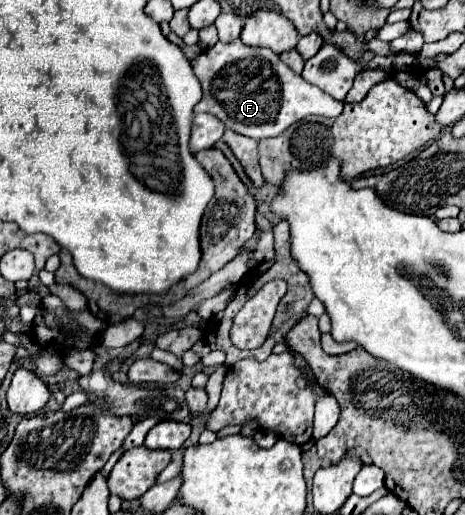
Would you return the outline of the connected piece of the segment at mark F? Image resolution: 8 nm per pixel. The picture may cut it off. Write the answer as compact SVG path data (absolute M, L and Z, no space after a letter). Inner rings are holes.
M241 39L215 43L211 49L197 55L191 65L203 87L203 99L195 105L195 113L211 113L219 117L227 129L257 141L281 135L289 125L307 115L337 117L343 111L341 101L335 101L331 95L307 83L301 75L291 73L277 53L267 47L243 45ZM237 75L243 81L237 81Z

